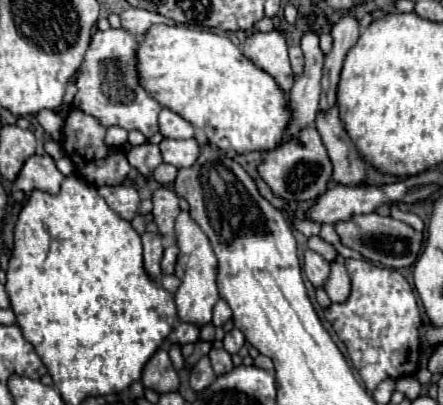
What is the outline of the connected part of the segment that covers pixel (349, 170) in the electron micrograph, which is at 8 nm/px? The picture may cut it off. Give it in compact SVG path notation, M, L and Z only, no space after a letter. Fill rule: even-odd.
M338 107L328 113L318 113L316 129L328 149L330 161L334 165L332 179L342 185L358 185L366 177L366 165L358 155L354 143L350 141L340 117Z

